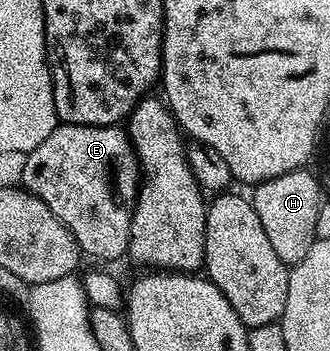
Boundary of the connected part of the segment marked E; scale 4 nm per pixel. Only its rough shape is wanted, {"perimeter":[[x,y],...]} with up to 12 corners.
{"perimeter":[[62,122],[21,189],[79,251],[127,253],[140,171],[129,133]]}

